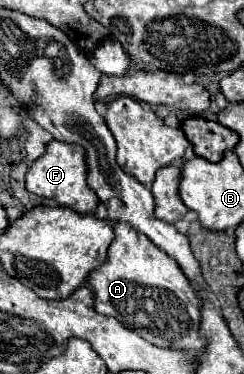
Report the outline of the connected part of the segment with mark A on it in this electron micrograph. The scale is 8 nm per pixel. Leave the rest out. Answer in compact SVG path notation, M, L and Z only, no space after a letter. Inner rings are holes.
M125 222L115 224L115 240L109 246L109 260L89 274L89 286L95 294L95 310L113 316L147 342L161 348L185 348L201 354L205 338L199 332L201 306L199 296L181 272L177 260L161 252L147 236Z

